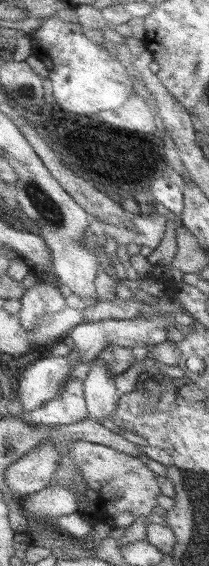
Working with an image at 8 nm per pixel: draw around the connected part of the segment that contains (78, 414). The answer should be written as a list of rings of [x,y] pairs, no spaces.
[[[73,376],[61,386],[59,394],[45,402],[39,408],[33,408],[29,412],[21,412],[17,416],[25,426],[37,428],[37,426],[69,426],[77,424],[81,420],[87,420],[87,406],[83,398],[83,382],[75,380]]]

